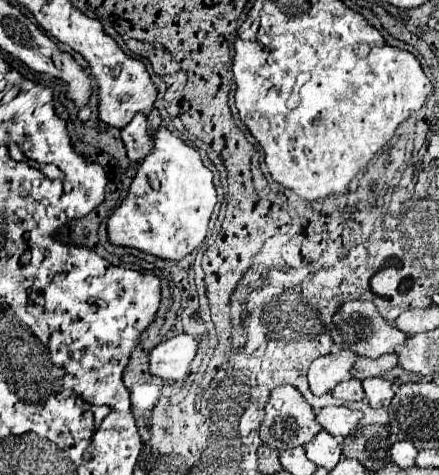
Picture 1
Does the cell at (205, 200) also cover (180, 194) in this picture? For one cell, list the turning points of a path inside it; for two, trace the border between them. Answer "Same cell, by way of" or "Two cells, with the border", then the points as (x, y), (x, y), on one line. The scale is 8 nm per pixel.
Same cell, by way of (190, 202)

